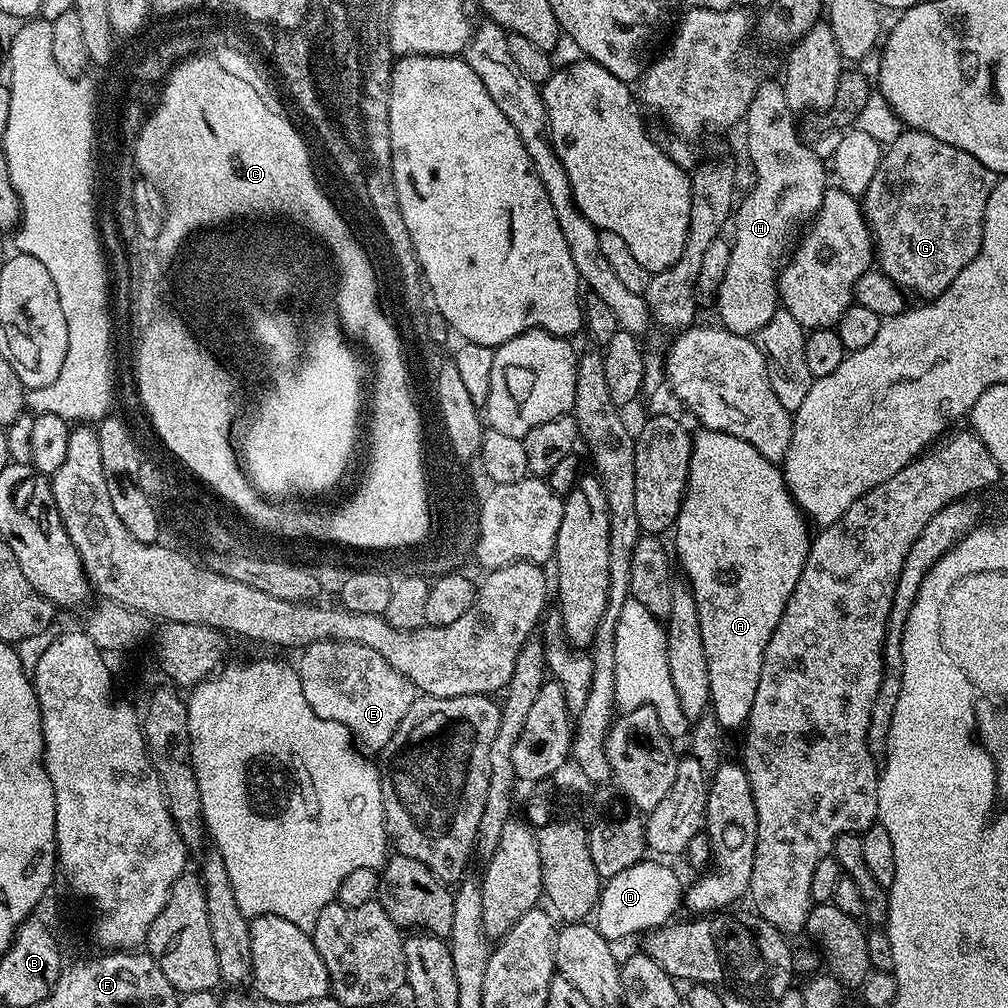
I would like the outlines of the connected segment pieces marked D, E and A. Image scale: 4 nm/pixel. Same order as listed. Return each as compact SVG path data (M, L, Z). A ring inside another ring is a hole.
M646 858L627 870L622 870L603 883L594 913L594 925L599 934L611 942L617 942L628 936L651 931L654 928L665 927L675 916L676 910L681 908L684 898L684 884L679 876L660 860Z
M316 640L299 656L302 694L306 694L310 710L314 710L318 718L346 726L359 743L361 740L365 744L363 747L369 753L387 749L402 718L406 718L406 710L414 706L418 695L414 682L398 674L398 670L394 670L378 650L354 642Z
M701 427L692 438L692 453L690 454L690 462L688 463L688 488L684 491L684 501L680 507L680 513L676 519L674 525L674 533L676 532L676 552L674 548L674 556L680 564L684 567L686 577L686 583L689 588L692 589L694 594L694 602L698 602L698 618L702 622L702 646L706 646L706 662L710 666L710 694L712 699L710 701L711 715L716 717L716 721L720 723L721 729L728 730L728 728L740 728L743 729L748 722L748 715L750 710L754 706L754 694L758 694L758 678L762 674L762 662L764 661L764 655L766 654L766 646L770 642L770 638L774 634L774 630L778 626L778 622L782 618L782 614L786 610L786 602L790 598L790 594L794 594L794 586L798 586L798 578L802 574L802 566L806 566L806 558L808 557L808 551L812 545L813 537L808 536L808 528L810 529L809 521L806 519L800 507L793 502L792 496L788 493L788 483L784 480L784 473L773 461L768 460L762 454L758 454L758 450L754 450L754 446L750 446L750 442L742 442L742 438L734 438L734 434L722 434L718 430L710 430L709 428Z

